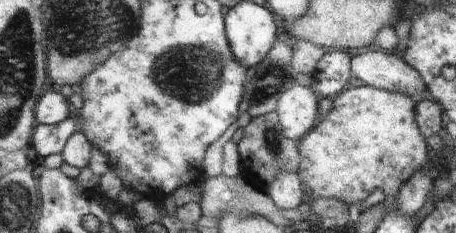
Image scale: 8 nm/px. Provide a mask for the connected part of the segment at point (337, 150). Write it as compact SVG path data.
M363 84L347 87L333 100L334 108L303 141L298 142L302 157L297 173L300 182L313 198L335 198L344 201L348 207L361 204L377 190L397 199L400 188L420 171L419 167L423 167L429 153L416 121L417 99Z

